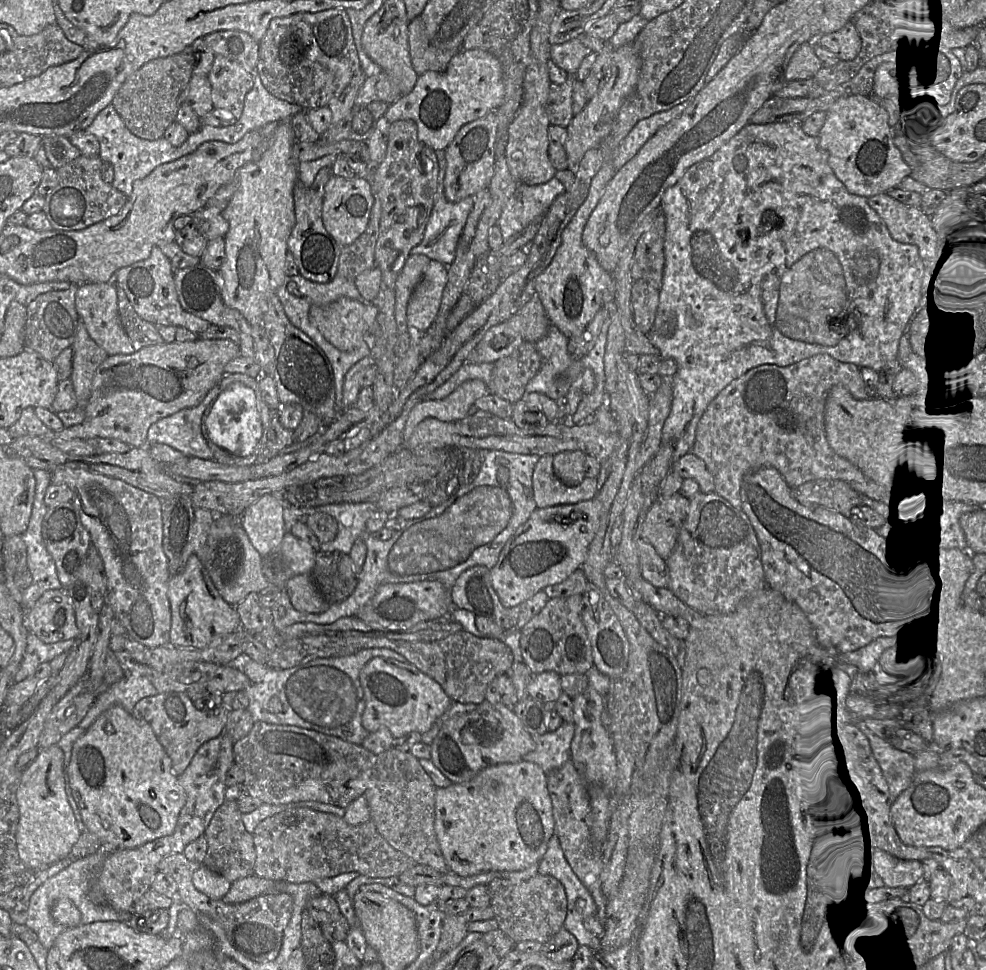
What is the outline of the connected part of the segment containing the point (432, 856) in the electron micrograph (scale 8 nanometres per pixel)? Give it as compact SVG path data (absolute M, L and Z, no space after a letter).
M395 747L377 755L369 785L363 796L367 799L371 820L379 833L396 850L442 874L450 872L435 832L435 795L437 786L423 769L420 760L410 752Z

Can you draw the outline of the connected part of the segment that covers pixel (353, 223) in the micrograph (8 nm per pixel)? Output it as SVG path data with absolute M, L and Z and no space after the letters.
M331 176L324 188L322 220L327 232L343 248L352 244L367 228L374 197L370 183L365 178L346 179Z

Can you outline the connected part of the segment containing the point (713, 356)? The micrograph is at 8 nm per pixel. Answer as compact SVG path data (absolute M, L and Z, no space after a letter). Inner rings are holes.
M748 123L711 156L689 167L682 177L664 192L659 208L666 219L665 265L656 318L647 336L660 351L661 359L674 359L677 364L677 371L673 377L665 379L671 382L673 401L670 414L662 428L662 443L674 444L673 461L691 452L697 425L710 402L728 384L752 368L763 364L789 366L814 355L826 353L841 362L886 372L898 360L902 336L910 331L932 293L933 265L924 250L914 245L903 244L891 235L873 208L870 198L858 195L836 176L825 153L819 147L818 136L806 135L801 123ZM668 318L676 319L676 329L671 336L666 337L656 330Z

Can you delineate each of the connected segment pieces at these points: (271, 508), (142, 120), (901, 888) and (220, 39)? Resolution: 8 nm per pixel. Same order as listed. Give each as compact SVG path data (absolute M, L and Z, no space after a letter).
M273 494L252 503L241 515L241 526L262 557L276 553L286 530L284 507Z
M189 46L178 54L147 62L127 78L111 103L134 135L146 140L163 137L167 127L176 121L180 106L186 101L194 66L195 55Z
M871 855L871 856L872 857L869 866L869 873L874 878L878 886L879 895L904 896L908 894L908 892L915 886L915 884L921 878L921 871L919 870L919 868L922 865L918 862L902 862L890 856L882 856L882 855Z
M222 30L204 38L206 46L215 54L234 60L255 72L259 60L260 42L240 30Z

